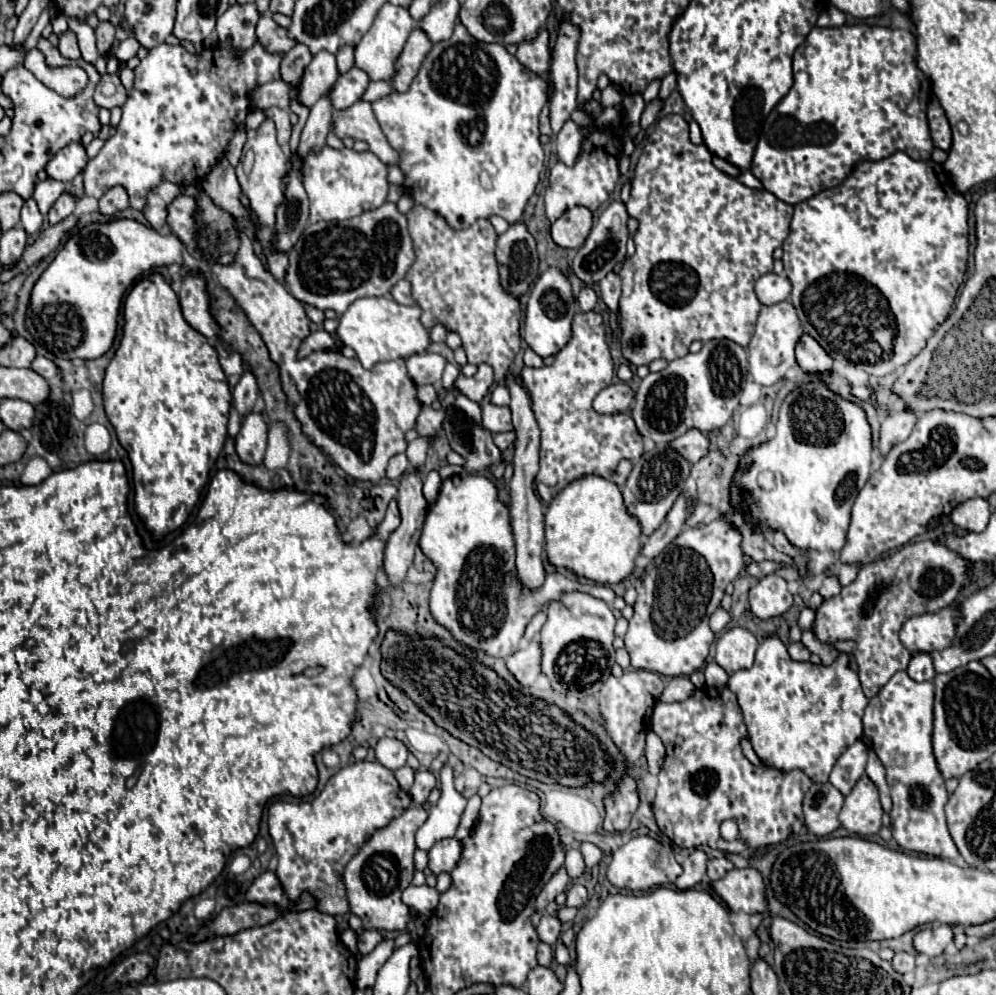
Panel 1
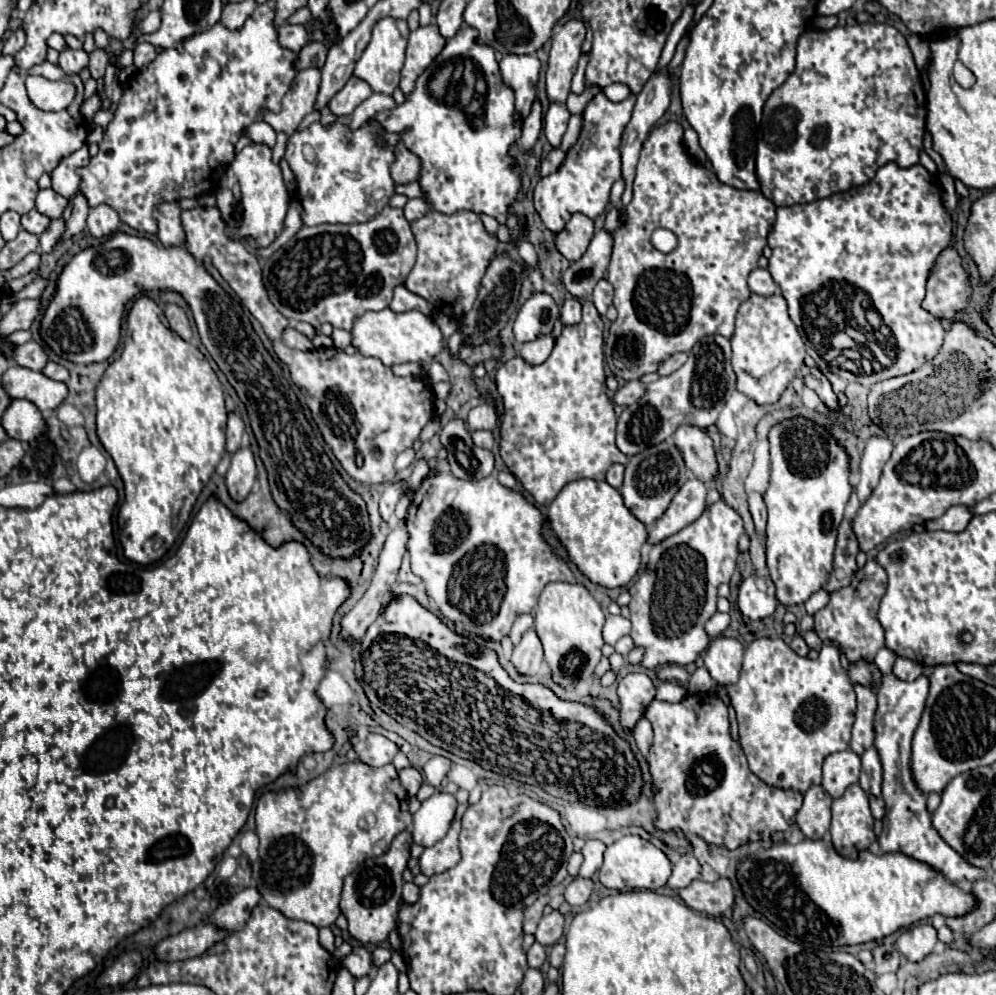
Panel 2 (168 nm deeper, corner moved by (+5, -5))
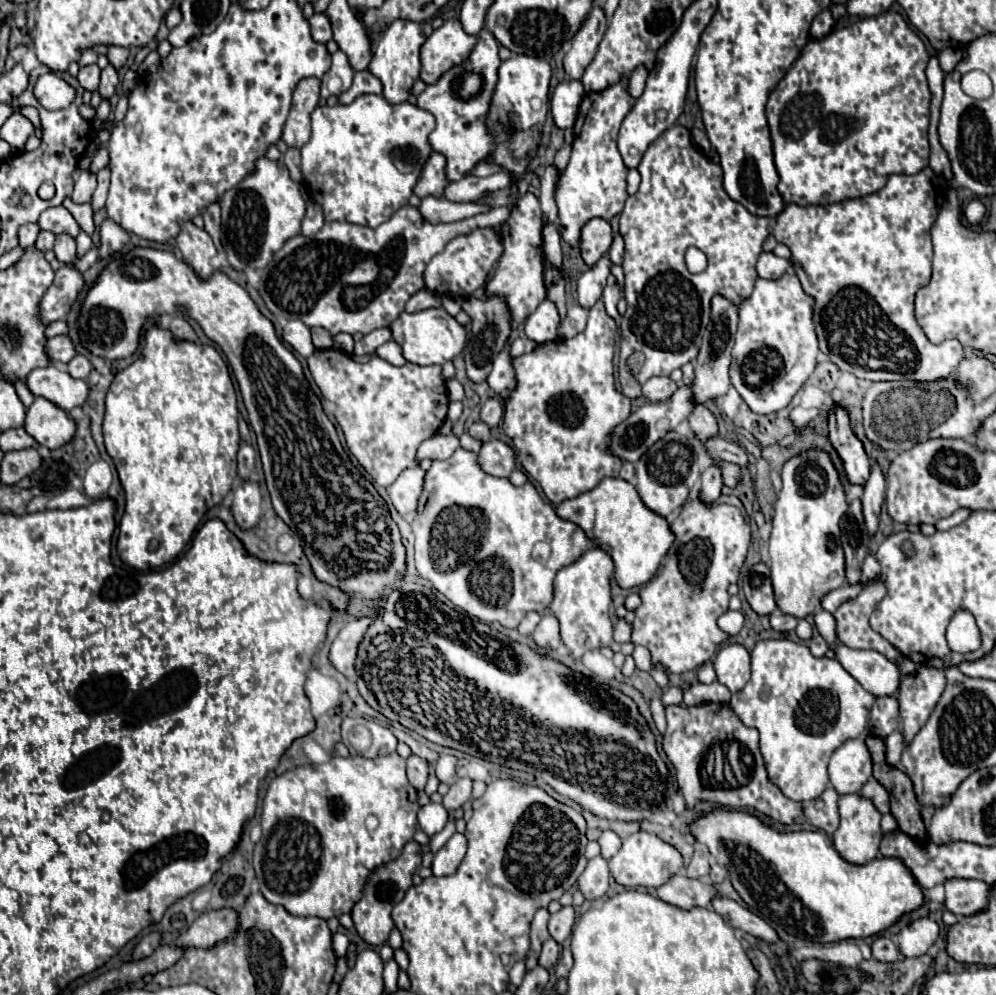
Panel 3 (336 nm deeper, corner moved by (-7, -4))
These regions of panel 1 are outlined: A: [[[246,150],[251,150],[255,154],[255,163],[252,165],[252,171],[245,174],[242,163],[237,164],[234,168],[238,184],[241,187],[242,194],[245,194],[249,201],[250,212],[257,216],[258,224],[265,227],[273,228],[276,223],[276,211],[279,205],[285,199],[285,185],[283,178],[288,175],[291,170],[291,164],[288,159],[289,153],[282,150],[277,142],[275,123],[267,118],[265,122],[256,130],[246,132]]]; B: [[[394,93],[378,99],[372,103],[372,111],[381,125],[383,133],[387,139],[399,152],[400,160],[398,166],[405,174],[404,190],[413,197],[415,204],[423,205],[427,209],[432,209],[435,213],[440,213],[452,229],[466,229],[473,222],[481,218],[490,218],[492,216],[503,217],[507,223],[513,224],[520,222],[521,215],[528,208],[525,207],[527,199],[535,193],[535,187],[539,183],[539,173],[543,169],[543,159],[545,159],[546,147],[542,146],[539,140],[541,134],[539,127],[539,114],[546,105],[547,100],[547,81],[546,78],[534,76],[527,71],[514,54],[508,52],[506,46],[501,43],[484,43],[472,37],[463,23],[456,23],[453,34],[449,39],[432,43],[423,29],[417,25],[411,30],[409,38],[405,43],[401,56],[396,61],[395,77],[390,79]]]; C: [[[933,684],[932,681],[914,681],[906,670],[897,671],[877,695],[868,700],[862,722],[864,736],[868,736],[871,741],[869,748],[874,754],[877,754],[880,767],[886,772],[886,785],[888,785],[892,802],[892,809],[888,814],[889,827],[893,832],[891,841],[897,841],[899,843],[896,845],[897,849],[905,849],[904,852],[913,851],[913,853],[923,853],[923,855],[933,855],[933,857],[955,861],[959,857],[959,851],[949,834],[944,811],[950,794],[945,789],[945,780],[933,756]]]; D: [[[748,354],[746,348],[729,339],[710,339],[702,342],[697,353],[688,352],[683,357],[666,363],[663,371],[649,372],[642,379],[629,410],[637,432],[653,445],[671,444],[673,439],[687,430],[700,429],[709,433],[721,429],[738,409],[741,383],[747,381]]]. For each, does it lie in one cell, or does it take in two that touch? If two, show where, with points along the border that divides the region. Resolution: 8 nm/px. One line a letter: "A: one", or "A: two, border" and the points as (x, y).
A: one
B: two, border (434, 43), (424, 56), (408, 88), (405, 91), (394, 93)
C: one
D: one

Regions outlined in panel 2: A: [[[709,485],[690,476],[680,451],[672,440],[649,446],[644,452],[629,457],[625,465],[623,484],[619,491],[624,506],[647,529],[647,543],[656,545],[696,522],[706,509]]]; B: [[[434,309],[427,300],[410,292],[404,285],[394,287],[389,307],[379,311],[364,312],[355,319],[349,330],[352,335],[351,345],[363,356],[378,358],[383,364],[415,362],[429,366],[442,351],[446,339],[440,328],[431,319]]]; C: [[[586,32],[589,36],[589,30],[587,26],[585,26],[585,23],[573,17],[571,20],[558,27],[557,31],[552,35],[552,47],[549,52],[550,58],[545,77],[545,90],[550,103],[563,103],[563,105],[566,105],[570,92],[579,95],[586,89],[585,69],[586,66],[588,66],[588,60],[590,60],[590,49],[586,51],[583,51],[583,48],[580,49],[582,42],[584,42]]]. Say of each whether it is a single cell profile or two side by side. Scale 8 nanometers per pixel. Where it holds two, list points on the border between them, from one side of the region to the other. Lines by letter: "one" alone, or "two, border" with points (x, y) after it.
A: two, border (689, 477), (679, 487), (661, 515), (648, 528)
B: two, border (389, 307), (396, 312), (418, 309), (430, 317)
C: two, border (582, 50), (577, 60), (577, 66), (571, 76), (569, 86), (571, 91)

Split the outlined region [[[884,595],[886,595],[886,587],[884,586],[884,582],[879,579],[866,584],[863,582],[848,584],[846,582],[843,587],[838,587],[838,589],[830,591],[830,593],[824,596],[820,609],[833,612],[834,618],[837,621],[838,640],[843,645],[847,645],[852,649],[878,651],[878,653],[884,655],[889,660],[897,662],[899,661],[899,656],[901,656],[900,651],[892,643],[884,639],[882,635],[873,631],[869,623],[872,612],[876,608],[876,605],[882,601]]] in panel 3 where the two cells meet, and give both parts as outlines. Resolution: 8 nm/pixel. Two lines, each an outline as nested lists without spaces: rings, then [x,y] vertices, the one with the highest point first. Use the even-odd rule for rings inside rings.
[[[877,579],[863,585],[857,597],[833,610],[837,621],[837,636],[839,642],[852,649],[878,651],[889,660],[897,662],[901,656],[900,651],[882,635],[873,631],[869,623],[872,612],[884,595],[886,595],[884,582]]]
[[[846,582],[843,587],[838,587],[838,589],[834,589],[834,591],[830,591],[824,596],[820,609],[833,612],[846,601],[857,597],[862,591],[863,585],[865,585],[863,582],[859,582],[859,584],[848,584]]]

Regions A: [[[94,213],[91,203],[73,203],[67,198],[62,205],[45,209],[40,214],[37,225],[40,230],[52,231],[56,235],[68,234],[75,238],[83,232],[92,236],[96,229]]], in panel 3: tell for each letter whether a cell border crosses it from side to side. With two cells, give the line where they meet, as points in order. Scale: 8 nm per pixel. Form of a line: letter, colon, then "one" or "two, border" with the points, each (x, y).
A: two, border (61, 205), (70, 213), (81, 231)

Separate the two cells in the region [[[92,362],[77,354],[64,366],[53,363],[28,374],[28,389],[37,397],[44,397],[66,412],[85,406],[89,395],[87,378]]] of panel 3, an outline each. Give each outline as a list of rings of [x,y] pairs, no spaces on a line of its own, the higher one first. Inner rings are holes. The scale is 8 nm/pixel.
[[[77,354],[68,364],[64,365],[65,371],[68,371],[75,379],[85,379],[89,377],[92,368],[92,362],[84,355]]]
[[[58,363],[32,370],[27,386],[34,396],[44,397],[66,412],[85,406],[89,395],[87,380],[75,379]]]

